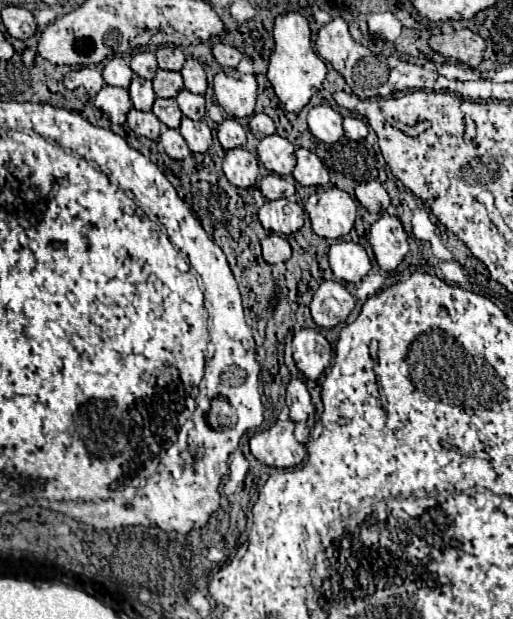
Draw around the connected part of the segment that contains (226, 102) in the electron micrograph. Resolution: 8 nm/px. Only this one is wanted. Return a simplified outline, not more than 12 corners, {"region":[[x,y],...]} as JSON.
{"region":[[222,70],[214,96],[228,116],[252,116],[254,74]]}

